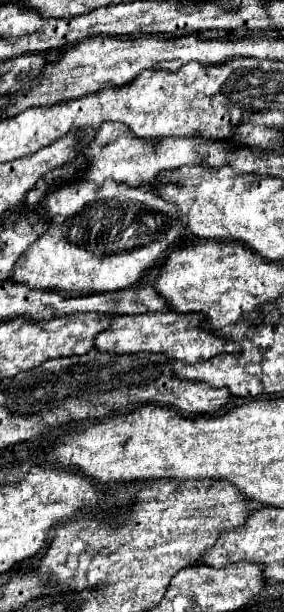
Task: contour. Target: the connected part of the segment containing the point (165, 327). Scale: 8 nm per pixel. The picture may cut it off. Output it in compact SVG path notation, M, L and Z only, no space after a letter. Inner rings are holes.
M174 310L166 312L148 312L132 316L112 316L110 326L96 334L94 348L98 352L112 354L134 354L134 352L162 352L174 360L194 364L198 360L208 360L220 352L238 352L236 344L230 344L218 336L208 334L200 328L200 314L180 314Z

